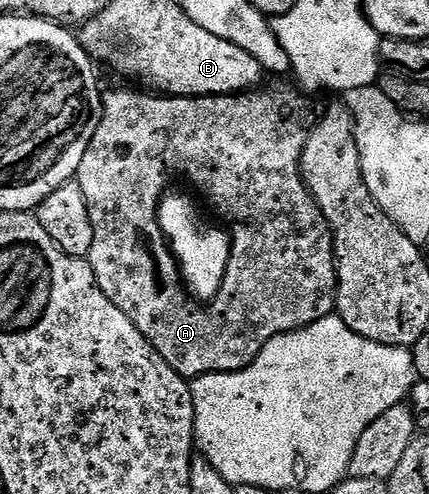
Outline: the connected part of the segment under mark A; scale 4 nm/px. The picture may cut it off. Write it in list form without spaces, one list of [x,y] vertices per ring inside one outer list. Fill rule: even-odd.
[[[269,84],[261,85],[255,90],[245,90],[243,94],[212,94],[208,98],[177,98],[175,96],[156,96],[160,98],[151,98],[148,94],[134,94],[130,90],[112,90],[103,95],[102,109],[100,112],[100,121],[96,124],[96,135],[92,137],[92,143],[90,148],[86,152],[86,156],[82,158],[82,164],[78,168],[78,172],[75,176],[75,181],[79,182],[82,188],[82,196],[86,196],[86,208],[90,212],[90,224],[94,228],[94,244],[90,244],[90,252],[88,253],[87,260],[92,266],[94,276],[98,280],[98,284],[102,288],[102,292],[106,292],[106,296],[111,302],[118,308],[122,308],[122,312],[126,312],[126,316],[130,316],[130,320],[134,322],[146,336],[146,340],[155,348],[156,351],[162,356],[162,360],[166,360],[166,364],[170,364],[170,368],[174,368],[174,372],[178,372],[189,380],[195,380],[203,376],[203,374],[233,374],[239,370],[244,370],[253,360],[256,359],[262,352],[262,348],[266,348],[266,344],[270,344],[270,340],[274,340],[274,336],[279,334],[289,334],[295,330],[301,330],[306,328],[310,324],[314,324],[318,320],[323,318],[333,317],[336,308],[336,285],[338,283],[336,278],[336,247],[334,245],[334,235],[332,229],[328,227],[328,222],[324,218],[324,213],[320,211],[320,206],[314,199],[312,194],[308,190],[307,183],[304,182],[304,175],[300,170],[300,162],[302,160],[302,154],[304,152],[304,145],[308,139],[308,131],[310,129],[309,123],[304,123],[307,120],[308,114],[304,111],[304,102],[300,99],[302,97],[301,91],[297,89],[295,85],[292,86],[268,86]],[[172,177],[185,178],[194,189],[200,194],[205,194],[208,197],[208,202],[225,218],[227,229],[230,231],[230,237],[232,240],[232,255],[228,261],[228,267],[226,268],[226,276],[222,280],[220,291],[205,304],[203,301],[197,300],[186,289],[185,283],[182,281],[182,275],[180,273],[180,267],[164,237],[164,233],[160,231],[160,203],[165,197],[168,185],[172,182]]]

